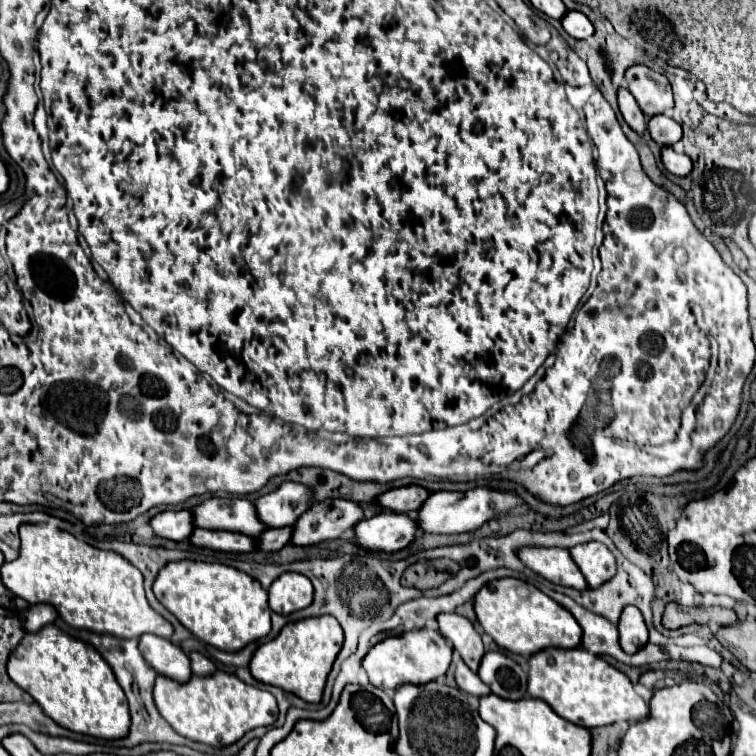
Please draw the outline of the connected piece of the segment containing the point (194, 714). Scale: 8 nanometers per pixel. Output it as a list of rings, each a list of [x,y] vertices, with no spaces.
[[[217,671],[211,677],[191,677],[187,683],[177,683],[165,675],[157,675],[153,699],[159,713],[179,735],[213,747],[231,745],[247,731],[271,725],[279,713],[277,701],[269,691],[247,685],[225,671]]]

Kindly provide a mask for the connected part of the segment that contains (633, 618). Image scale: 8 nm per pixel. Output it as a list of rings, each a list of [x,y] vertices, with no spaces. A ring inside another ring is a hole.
[[[625,607],[619,617],[619,641],[625,653],[635,653],[647,643],[647,627],[643,615],[635,607]]]

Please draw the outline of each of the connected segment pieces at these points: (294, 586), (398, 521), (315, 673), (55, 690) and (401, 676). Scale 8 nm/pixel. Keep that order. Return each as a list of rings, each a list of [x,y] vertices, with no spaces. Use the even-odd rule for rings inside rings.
[[[283,573],[269,587],[269,607],[275,613],[289,615],[309,607],[313,601],[313,585],[301,573]]]
[[[379,513],[355,527],[355,539],[369,551],[393,553],[411,545],[417,529],[415,519],[407,513]]]
[[[321,615],[301,619],[297,623],[287,623],[275,639],[261,645],[251,657],[249,671],[261,683],[269,683],[283,691],[289,691],[307,703],[319,703],[327,675],[341,645],[343,645],[343,629],[335,617]]]
[[[47,625],[39,633],[25,633],[21,643],[11,653],[7,671],[9,671],[9,677],[21,689],[25,689],[41,705],[41,709],[45,709],[45,713],[51,719],[55,719],[59,725],[63,725],[71,731],[101,737],[101,739],[121,739],[129,733],[131,721],[129,721],[127,699],[125,699],[125,693],[119,687],[119,683],[115,681],[115,675],[113,675],[111,667],[107,665],[107,661],[103,661],[103,657],[97,653],[97,649],[91,649],[91,645],[87,645],[85,641],[63,633],[55,625]]]
[[[415,629],[397,637],[387,637],[385,641],[371,647],[363,657],[363,669],[369,675],[369,681],[379,689],[395,689],[403,683],[429,683],[445,675],[451,665],[451,645],[441,637],[439,631]]]

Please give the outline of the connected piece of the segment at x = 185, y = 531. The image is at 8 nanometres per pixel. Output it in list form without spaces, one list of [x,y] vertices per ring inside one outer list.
[[[163,511],[151,519],[151,527],[159,537],[173,541],[189,539],[195,529],[195,519],[191,511]]]

